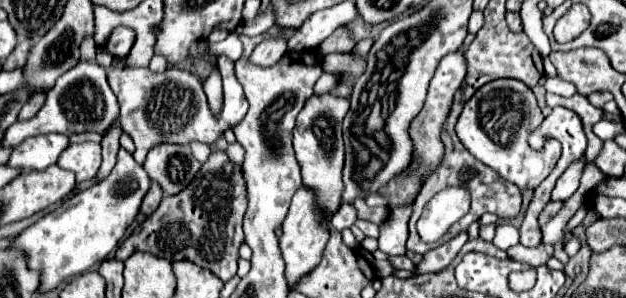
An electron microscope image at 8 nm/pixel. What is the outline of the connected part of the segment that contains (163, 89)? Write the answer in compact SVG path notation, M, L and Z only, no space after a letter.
M221 56L221 72L223 72L223 106L219 114L213 114L213 110L207 104L207 96L203 92L201 78L189 70L179 68L167 68L165 72L151 72L149 68L109 68L107 78L109 86L115 92L121 108L121 130L131 136L135 142L135 154L133 158L143 164L147 152L161 142L167 142L169 138L161 132L175 132L175 144L181 144L181 132L183 132L183 144L189 142L203 142L203 144L215 144L219 136L223 136L227 130L231 130L243 116L247 114L247 100L243 96L243 88L239 80L235 78L233 62L227 56Z

